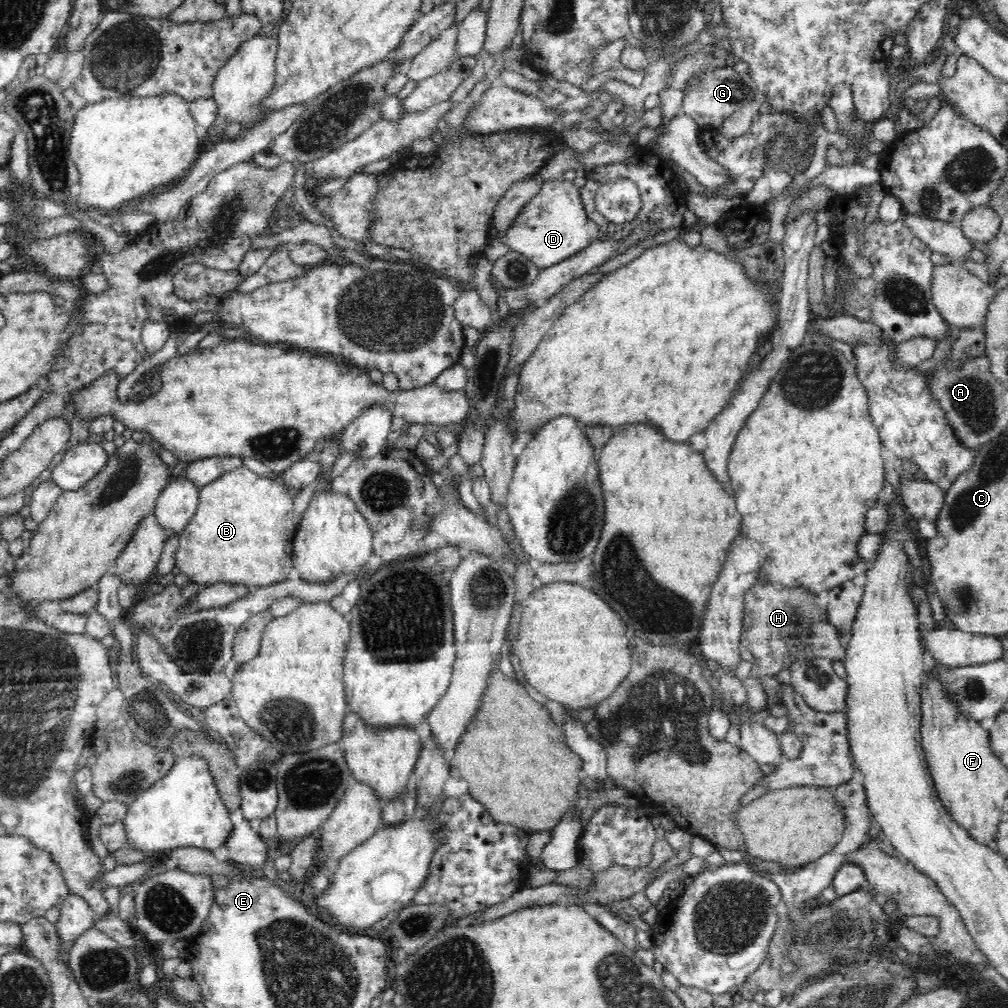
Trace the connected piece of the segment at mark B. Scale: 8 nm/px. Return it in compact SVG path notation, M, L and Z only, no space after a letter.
M242 465L220 478L214 480L210 484L204 486L199 490L198 506L192 520L188 522L188 526L182 530L179 536L179 546L176 554L176 565L180 567L180 573L188 575L192 582L199 583L200 585L214 585L217 583L230 583L230 584L246 584L248 587L268 587L275 583L286 581L288 578L294 576L295 571L292 563L292 553L290 551L290 539L295 530L294 522L294 506L292 505L294 492L291 491L284 482L276 482L272 476L259 475L258 473L250 470L250 468Z

